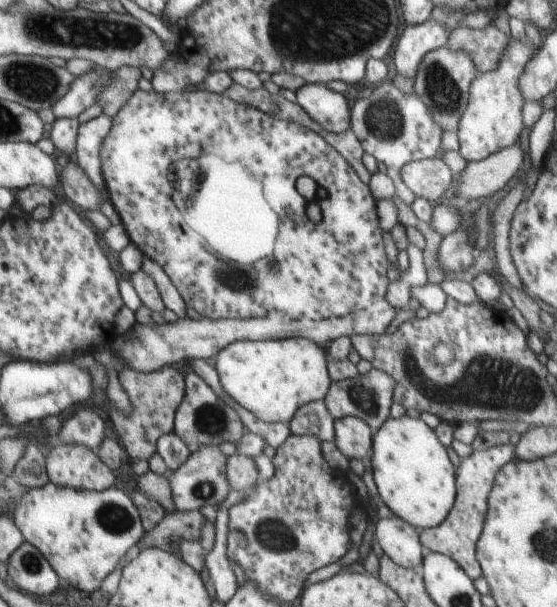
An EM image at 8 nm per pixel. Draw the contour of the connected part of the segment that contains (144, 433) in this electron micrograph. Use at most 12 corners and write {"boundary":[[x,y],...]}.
{"boundary":[[171,366],[117,369],[131,411],[109,419],[132,462],[174,431],[185,380]]}

